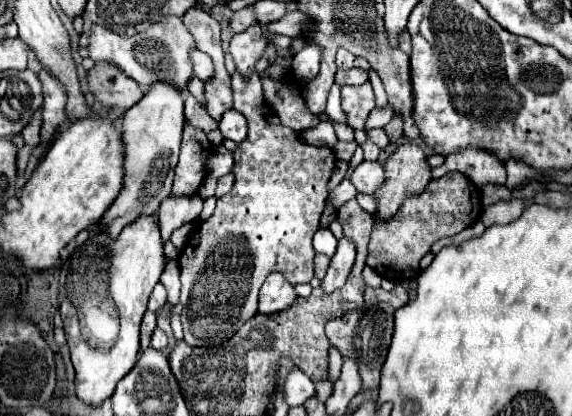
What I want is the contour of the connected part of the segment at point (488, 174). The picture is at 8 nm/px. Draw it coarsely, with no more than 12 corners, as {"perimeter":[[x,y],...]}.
{"perimeter":[[475,147],[432,168],[438,179],[463,173],[477,187],[505,185],[505,165]]}

